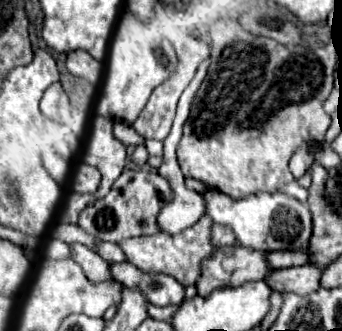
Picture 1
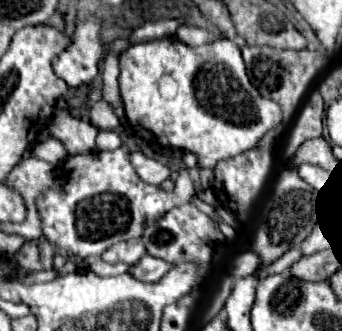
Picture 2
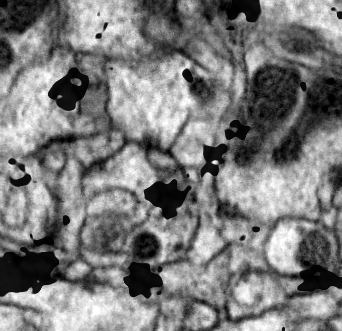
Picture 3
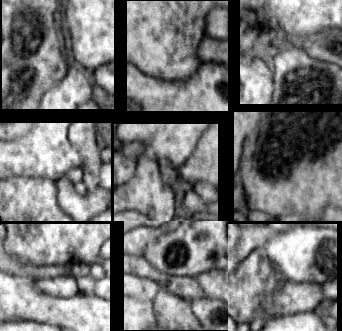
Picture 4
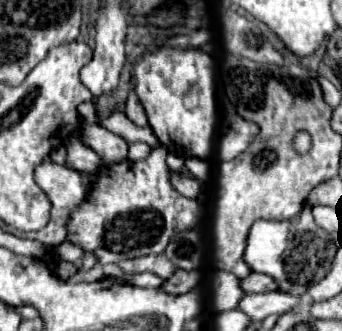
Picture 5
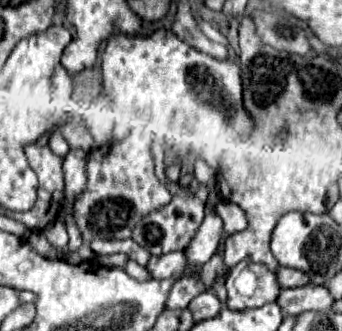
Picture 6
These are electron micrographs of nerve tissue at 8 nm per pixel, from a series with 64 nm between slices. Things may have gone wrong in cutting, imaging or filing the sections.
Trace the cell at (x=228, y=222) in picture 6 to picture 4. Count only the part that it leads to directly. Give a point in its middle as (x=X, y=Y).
(x=304, y=254)

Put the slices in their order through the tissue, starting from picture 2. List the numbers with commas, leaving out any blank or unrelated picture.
2, 5, 6, 3, 1, 4

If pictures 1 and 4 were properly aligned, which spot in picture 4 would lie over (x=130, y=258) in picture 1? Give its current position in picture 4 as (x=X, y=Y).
(x=201, y=291)

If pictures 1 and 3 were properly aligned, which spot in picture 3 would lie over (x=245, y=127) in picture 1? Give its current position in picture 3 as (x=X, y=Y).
(x=282, y=155)

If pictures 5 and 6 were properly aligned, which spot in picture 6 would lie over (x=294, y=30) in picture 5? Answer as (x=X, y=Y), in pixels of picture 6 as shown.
(x=324, y=22)

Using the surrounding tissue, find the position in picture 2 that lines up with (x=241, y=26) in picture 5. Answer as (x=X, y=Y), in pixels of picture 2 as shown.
(x=267, y=12)

